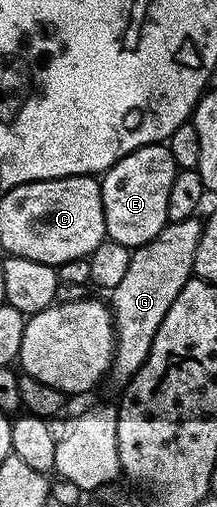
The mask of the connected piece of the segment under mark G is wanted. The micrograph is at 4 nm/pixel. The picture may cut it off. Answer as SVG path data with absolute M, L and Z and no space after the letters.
M200 219L183 222L170 222L151 242L141 248L132 249L133 257L127 266L127 275L119 281L119 286L111 289L111 311L113 314L113 367L111 380L118 386L124 386L133 379L133 375L147 362L155 334L171 310L171 302L179 298L179 290L187 286L193 276L195 250L199 250L201 237Z

